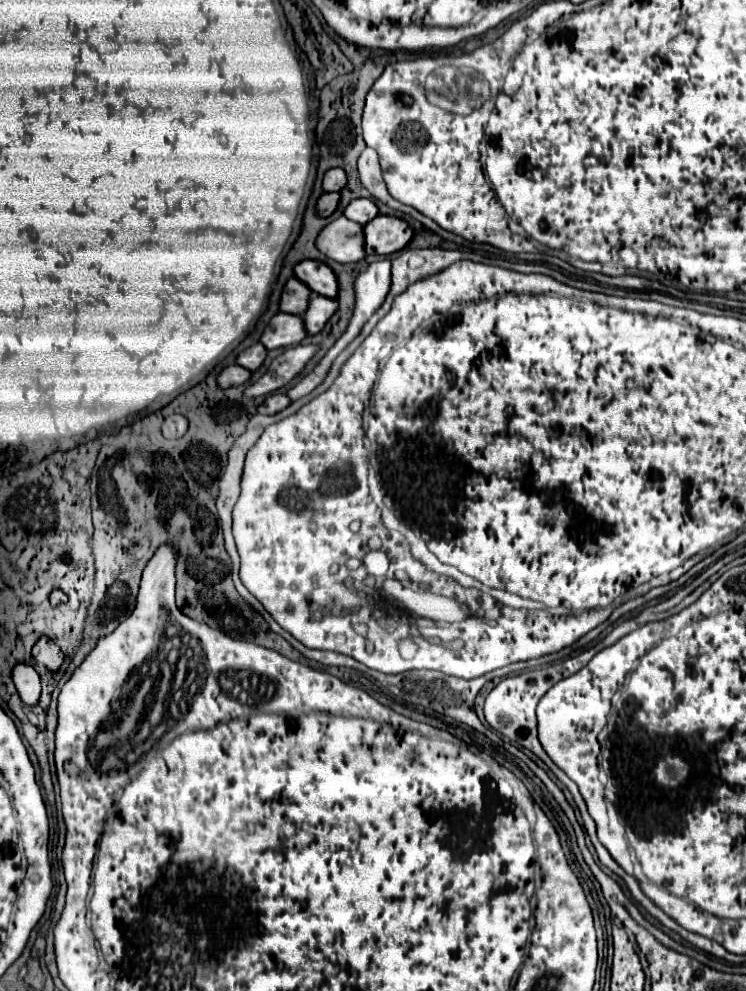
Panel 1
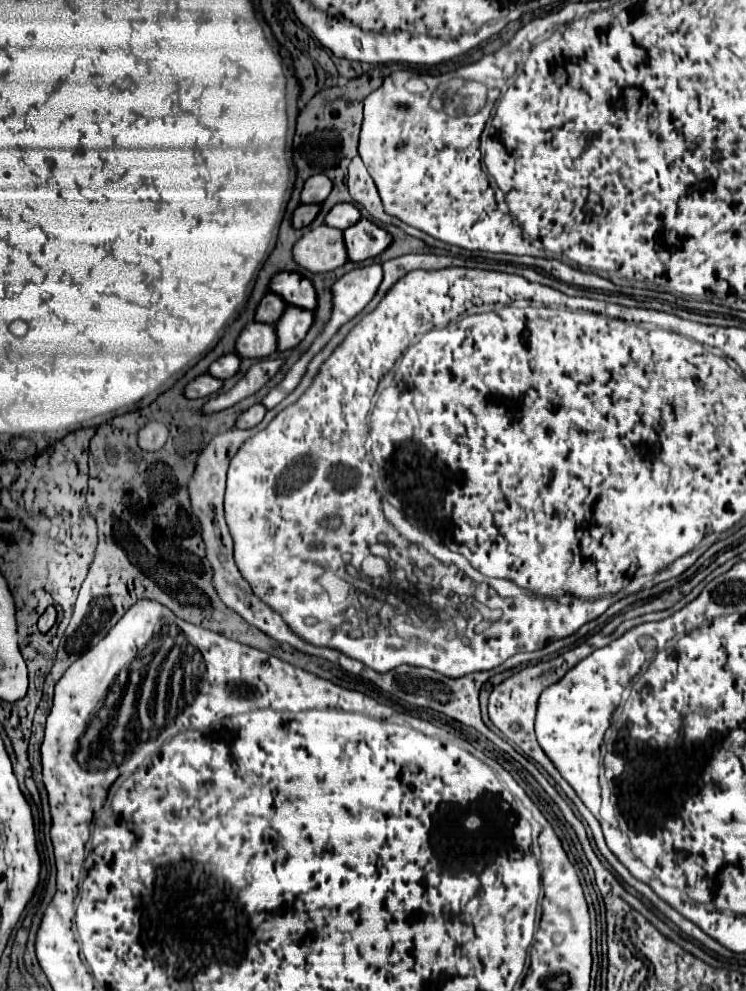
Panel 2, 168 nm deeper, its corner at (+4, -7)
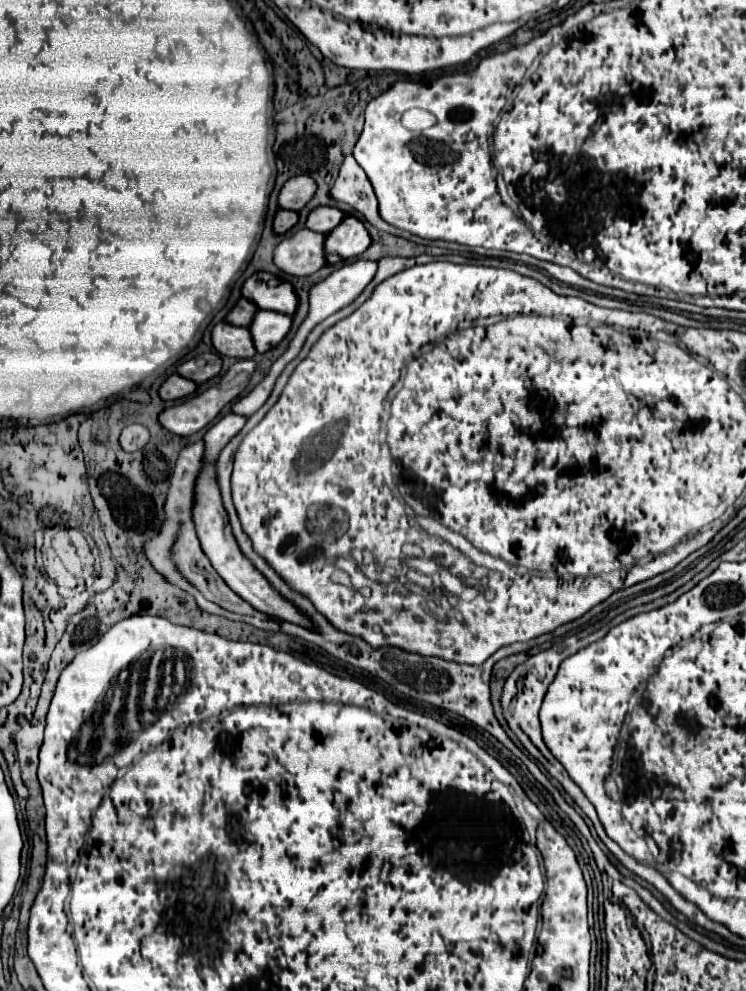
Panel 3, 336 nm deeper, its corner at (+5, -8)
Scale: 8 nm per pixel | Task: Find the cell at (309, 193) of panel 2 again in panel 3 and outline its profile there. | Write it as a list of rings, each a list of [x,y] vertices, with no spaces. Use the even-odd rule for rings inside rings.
[[[297,175],[291,177],[279,191],[277,205],[281,209],[291,209],[291,211],[301,211],[305,203],[315,195],[315,181],[307,175]]]

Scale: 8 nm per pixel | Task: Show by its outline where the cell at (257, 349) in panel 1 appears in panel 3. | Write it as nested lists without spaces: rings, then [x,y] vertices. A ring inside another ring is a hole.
[[[203,353],[177,367],[177,373],[193,383],[205,383],[221,371],[221,357],[217,353]]]

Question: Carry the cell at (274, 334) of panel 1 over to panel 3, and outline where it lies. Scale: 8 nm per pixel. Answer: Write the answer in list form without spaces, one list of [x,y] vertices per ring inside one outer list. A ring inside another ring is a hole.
[[[217,323],[211,331],[211,343],[219,355],[237,357],[237,359],[251,359],[255,355],[251,333],[245,327]]]

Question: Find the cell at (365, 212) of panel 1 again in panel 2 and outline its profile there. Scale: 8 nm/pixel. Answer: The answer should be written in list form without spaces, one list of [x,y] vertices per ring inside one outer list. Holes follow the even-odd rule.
[[[336,204],[326,216],[326,224],[346,230],[346,228],[354,226],[360,218],[362,218],[362,214],[356,204]]]

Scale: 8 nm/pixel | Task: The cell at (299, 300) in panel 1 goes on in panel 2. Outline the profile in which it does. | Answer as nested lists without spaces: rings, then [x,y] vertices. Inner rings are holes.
[[[268,292],[256,310],[256,320],[266,324],[276,324],[282,318],[284,310],[286,310],[286,302],[278,294]]]

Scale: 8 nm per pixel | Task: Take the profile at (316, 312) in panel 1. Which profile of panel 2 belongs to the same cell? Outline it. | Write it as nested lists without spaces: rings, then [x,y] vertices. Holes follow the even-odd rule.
[[[288,306],[288,312],[284,312],[284,318],[276,324],[278,328],[278,350],[290,350],[296,348],[304,336],[308,334],[310,326],[314,322],[314,312],[304,310],[298,306]]]

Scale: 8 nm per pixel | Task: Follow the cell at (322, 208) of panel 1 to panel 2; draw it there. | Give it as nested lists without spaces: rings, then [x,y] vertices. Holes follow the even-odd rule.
[[[300,204],[294,212],[294,220],[292,220],[294,228],[310,226],[316,220],[318,212],[320,212],[320,204]]]

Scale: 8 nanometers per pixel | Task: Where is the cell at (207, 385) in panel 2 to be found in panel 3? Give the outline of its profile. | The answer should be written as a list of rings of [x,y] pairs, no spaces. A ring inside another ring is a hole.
[[[169,375],[161,387],[159,387],[159,397],[163,401],[175,401],[175,399],[181,399],[181,397],[187,397],[195,391],[195,383],[191,383],[189,379],[183,379],[181,375]]]

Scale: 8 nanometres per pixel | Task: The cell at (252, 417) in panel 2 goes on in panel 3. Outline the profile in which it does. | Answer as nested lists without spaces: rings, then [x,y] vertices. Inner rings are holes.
[[[225,415],[219,423],[215,423],[203,437],[205,441],[205,455],[203,455],[203,467],[197,475],[197,481],[195,481],[195,493],[193,493],[193,523],[195,523],[195,531],[197,531],[197,537],[201,541],[201,549],[203,553],[207,555],[207,559],[211,561],[211,565],[215,567],[215,571],[223,577],[223,581],[239,595],[243,597],[249,605],[253,605],[257,611],[261,613],[267,613],[271,617],[277,617],[277,619],[283,619],[283,621],[289,621],[289,623],[295,623],[295,625],[301,625],[305,629],[313,629],[313,623],[311,619],[291,601],[287,601],[285,597],[281,597],[281,593],[277,589],[271,587],[271,583],[255,569],[255,565],[241,553],[233,533],[231,533],[231,527],[229,527],[229,521],[227,521],[227,511],[223,507],[223,499],[221,499],[221,491],[219,491],[219,485],[217,485],[217,457],[221,453],[221,449],[227,445],[227,441],[237,435],[241,431],[241,427],[245,425],[245,417],[239,417],[239,415]]]

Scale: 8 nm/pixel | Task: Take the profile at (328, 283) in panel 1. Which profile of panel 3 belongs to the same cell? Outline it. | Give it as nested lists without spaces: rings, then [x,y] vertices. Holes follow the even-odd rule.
[[[259,271],[253,273],[241,287],[241,295],[255,303],[259,309],[293,315],[297,309],[297,295],[287,281]]]

